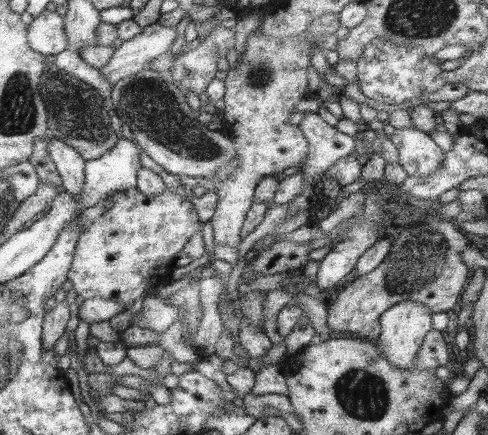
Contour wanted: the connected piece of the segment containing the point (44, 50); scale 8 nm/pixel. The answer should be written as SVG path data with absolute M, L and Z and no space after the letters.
M41 12L27 26L29 46L43 56L59 56L67 50L67 40L63 34L63 18L55 12Z

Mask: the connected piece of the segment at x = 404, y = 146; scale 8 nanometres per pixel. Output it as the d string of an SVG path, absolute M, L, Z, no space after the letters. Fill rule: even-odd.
M397 128L391 134L391 144L397 148L399 164L407 176L429 176L441 166L443 152L419 130Z

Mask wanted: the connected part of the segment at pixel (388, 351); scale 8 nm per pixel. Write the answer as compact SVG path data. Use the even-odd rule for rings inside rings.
M401 302L395 308L383 312L381 326L383 334L373 344L379 350L379 354L383 354L383 360L387 360L387 364L393 364L395 368L403 368L405 372L417 372L423 340L433 330L433 312L419 302Z

